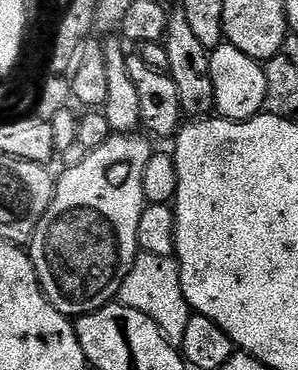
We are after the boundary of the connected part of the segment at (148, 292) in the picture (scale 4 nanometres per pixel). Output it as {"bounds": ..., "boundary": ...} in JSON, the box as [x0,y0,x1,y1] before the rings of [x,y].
{"bounds":[117,253,192,347],"boundary":[[[139,253],[128,276],[124,276],[122,287],[118,289],[117,301],[123,306],[144,312],[144,316],[156,323],[172,345],[181,347],[192,311],[188,300],[184,300],[177,257]]]}

